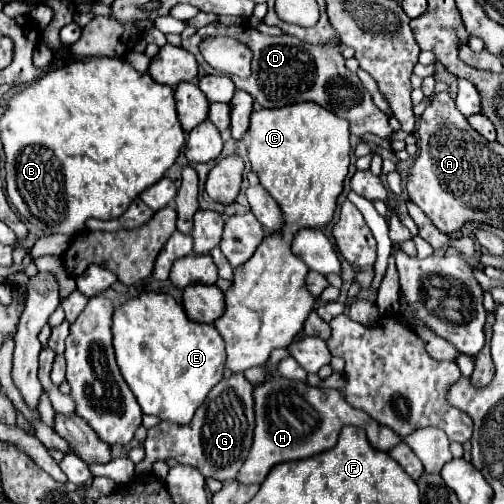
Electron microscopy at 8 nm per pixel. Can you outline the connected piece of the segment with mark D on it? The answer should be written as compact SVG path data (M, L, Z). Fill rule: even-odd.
M212 22L212 24L198 28L196 34L182 40L181 43L185 50L196 56L197 63L208 74L214 74L214 70L200 56L199 44L206 36L220 36L220 34L228 34L228 36L238 38L240 42L248 44L250 50L254 52L252 80L244 80L244 84L240 80L236 80L236 86L244 88L248 94L252 94L260 106L280 108L280 106L288 106L294 102L306 102L306 100L318 102L320 106L328 108L336 116L346 118L350 122L350 132L354 136L376 134L382 140L392 140L394 130L388 124L388 116L374 106L370 94L364 90L358 76L352 74L352 78L350 78L350 72L346 70L344 58L340 54L342 44L334 46L334 48L332 46L308 46L306 42L302 42L294 36L266 36L246 24L224 26L220 22Z

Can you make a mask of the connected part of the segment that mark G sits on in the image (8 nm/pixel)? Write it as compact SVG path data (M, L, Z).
M232 374L230 378L220 380L210 390L210 394L204 398L188 426L162 420L154 428L150 428L148 438L144 442L146 458L140 464L136 464L136 474L148 474L152 472L154 462L174 458L180 464L198 468L206 478L212 476L220 482L232 480L242 468L252 446L256 426L254 388L256 384L252 384L244 374Z

